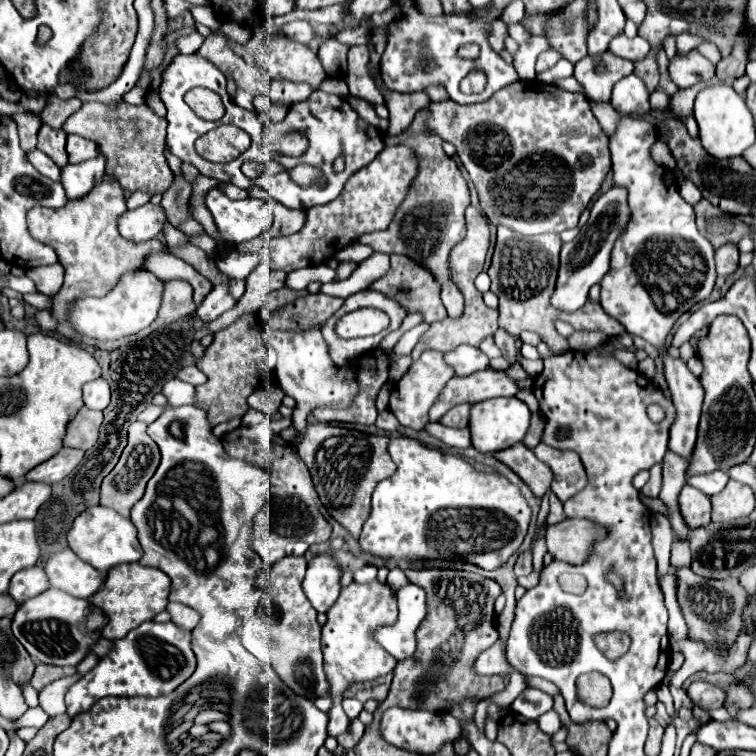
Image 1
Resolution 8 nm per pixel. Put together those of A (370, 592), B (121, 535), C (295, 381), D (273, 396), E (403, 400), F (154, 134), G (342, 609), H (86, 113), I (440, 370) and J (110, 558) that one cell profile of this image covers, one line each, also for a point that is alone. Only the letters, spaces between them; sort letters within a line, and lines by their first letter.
A G
B J
C
D
E I
F H

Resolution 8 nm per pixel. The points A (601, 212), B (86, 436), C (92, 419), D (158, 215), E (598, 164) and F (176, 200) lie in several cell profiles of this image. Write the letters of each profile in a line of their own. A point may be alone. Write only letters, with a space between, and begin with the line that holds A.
A
B C
D
E
F

